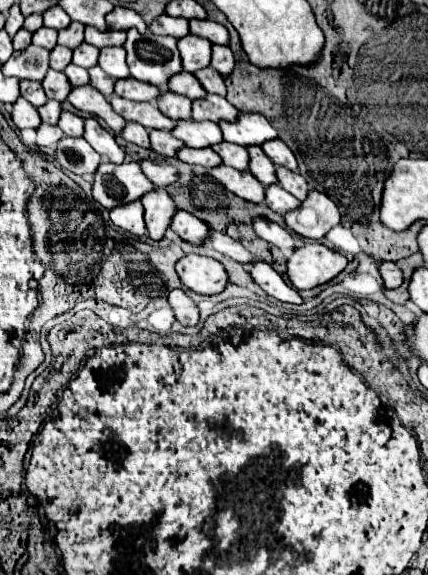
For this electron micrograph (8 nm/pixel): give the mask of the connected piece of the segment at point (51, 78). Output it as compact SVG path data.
M49 70L41 84L45 88L47 98L53 98L57 102L63 102L69 96L69 92L71 92L71 84L69 84L69 80L67 80L67 76L63 72Z

